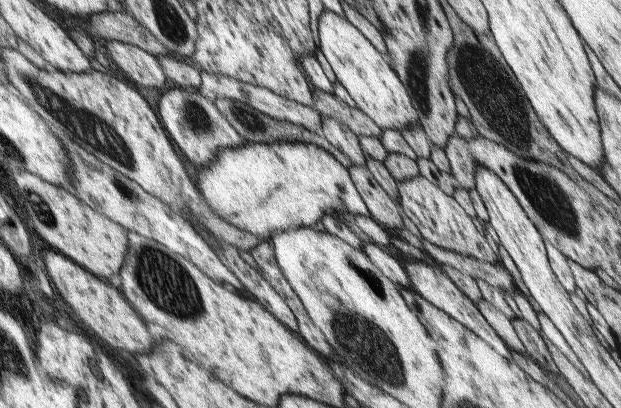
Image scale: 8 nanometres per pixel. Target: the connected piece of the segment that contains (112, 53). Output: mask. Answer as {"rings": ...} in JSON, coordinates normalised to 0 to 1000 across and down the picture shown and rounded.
{"rings":[[[176,98],[169,118],[176,127],[176,142],[185,152],[182,167],[198,176],[205,196],[230,216],[262,216],[269,186],[259,167],[259,147],[253,147],[250,137],[237,132],[221,113],[198,103]]]}

